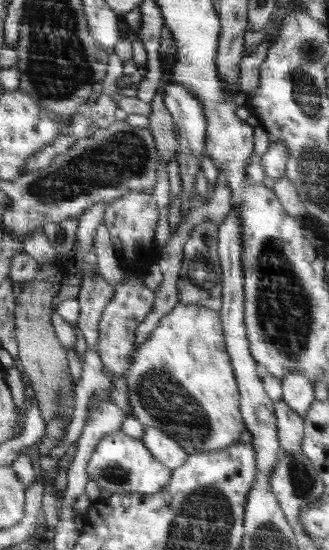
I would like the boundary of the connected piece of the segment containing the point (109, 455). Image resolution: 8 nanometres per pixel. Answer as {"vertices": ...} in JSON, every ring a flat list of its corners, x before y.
{"vertices":[[120,430,101,440,90,456,86,471,89,481,94,480,100,488,112,494,157,494,167,486,173,475,173,469,154,457,141,440,130,438]]}

